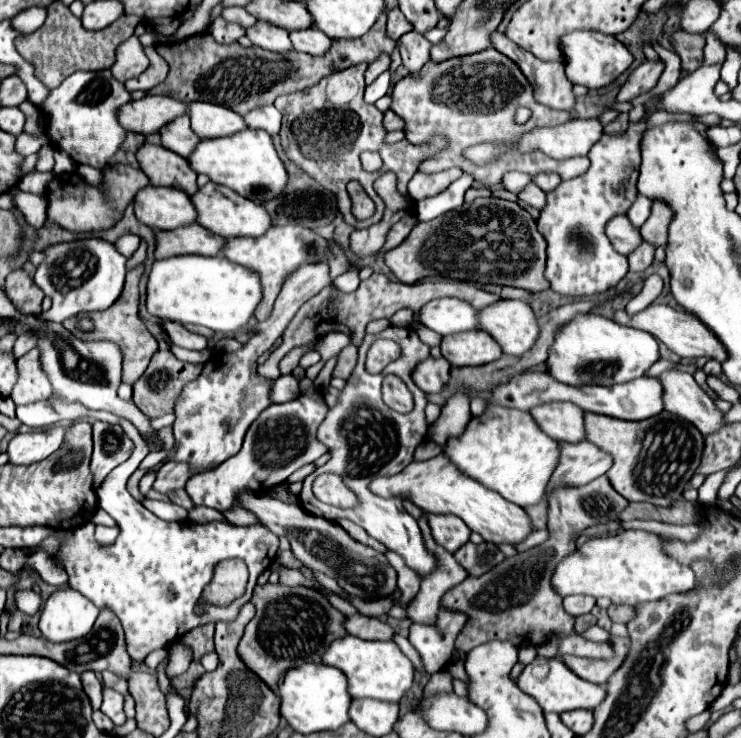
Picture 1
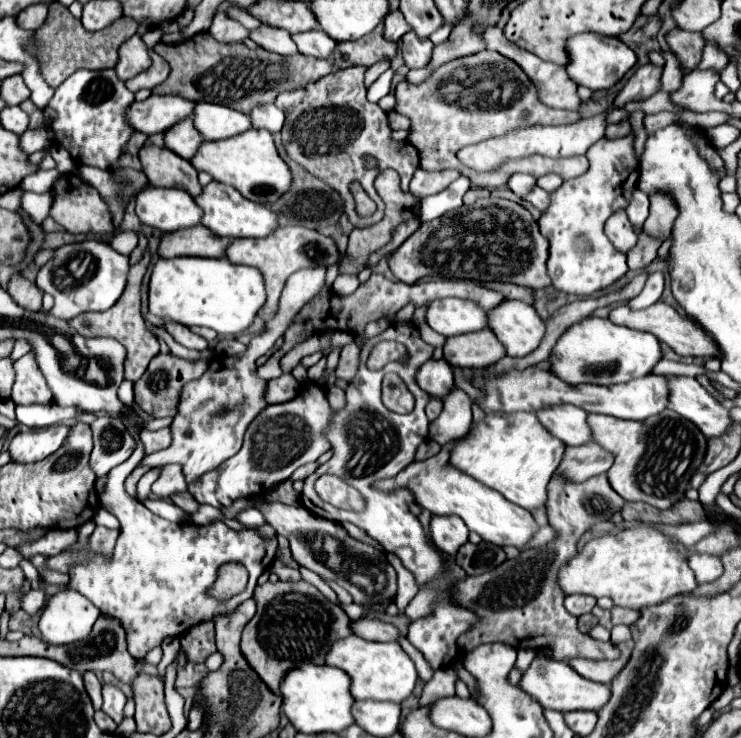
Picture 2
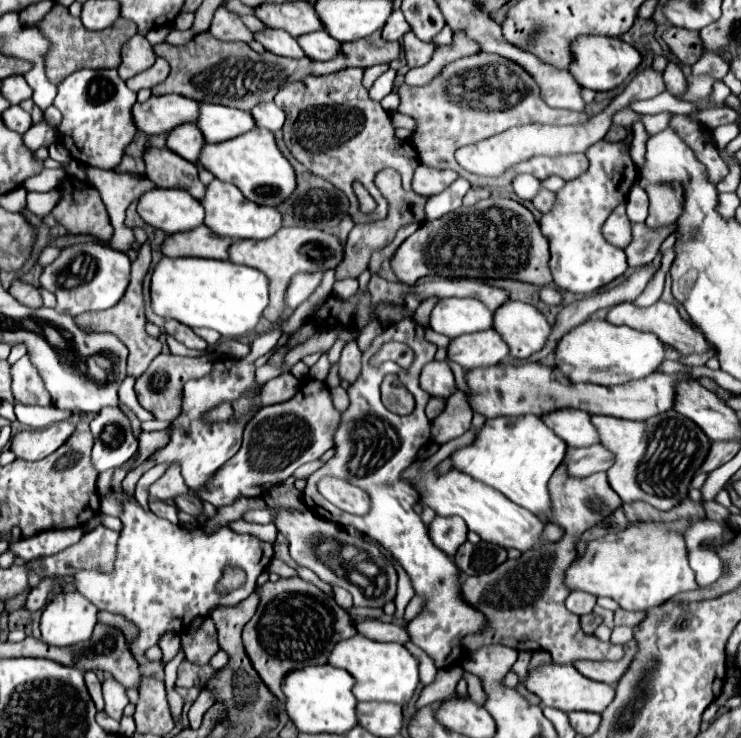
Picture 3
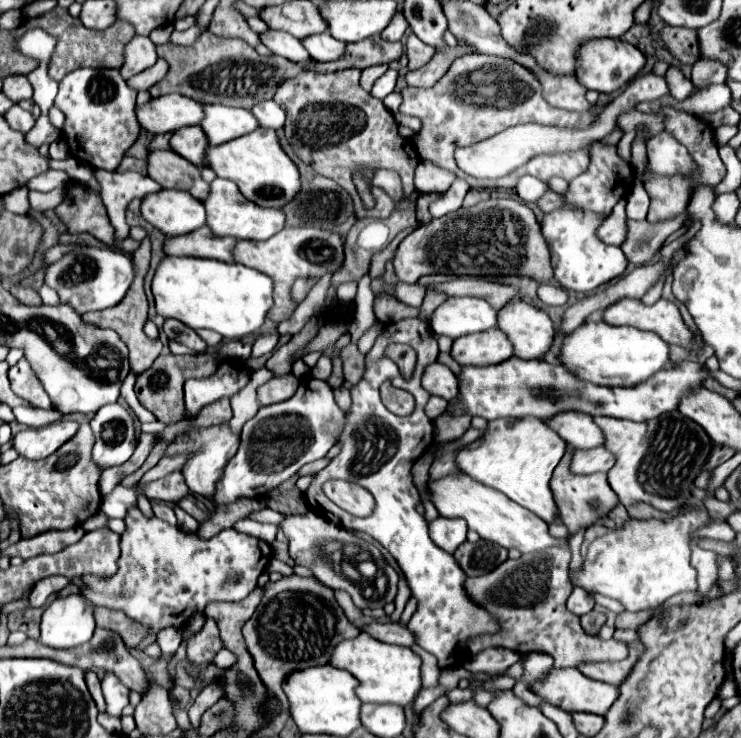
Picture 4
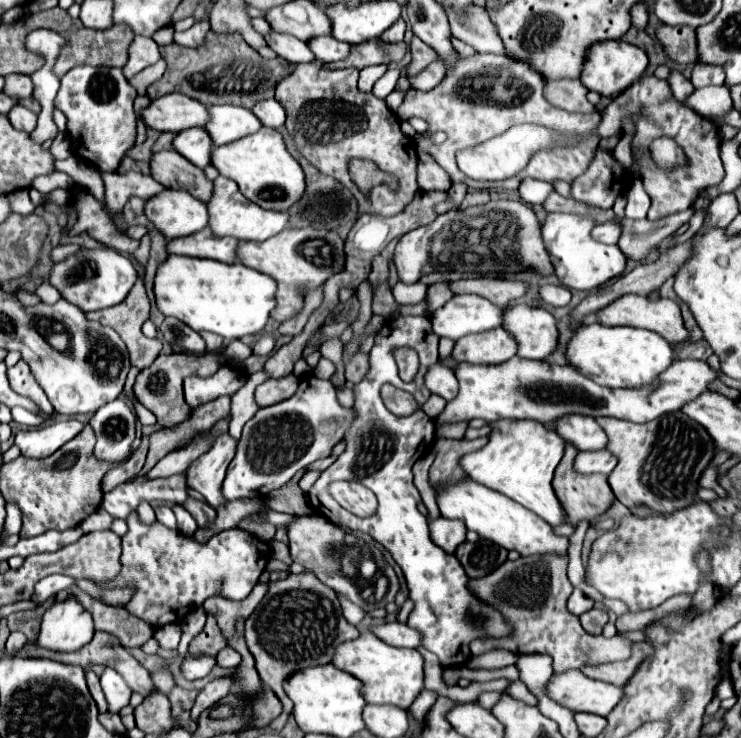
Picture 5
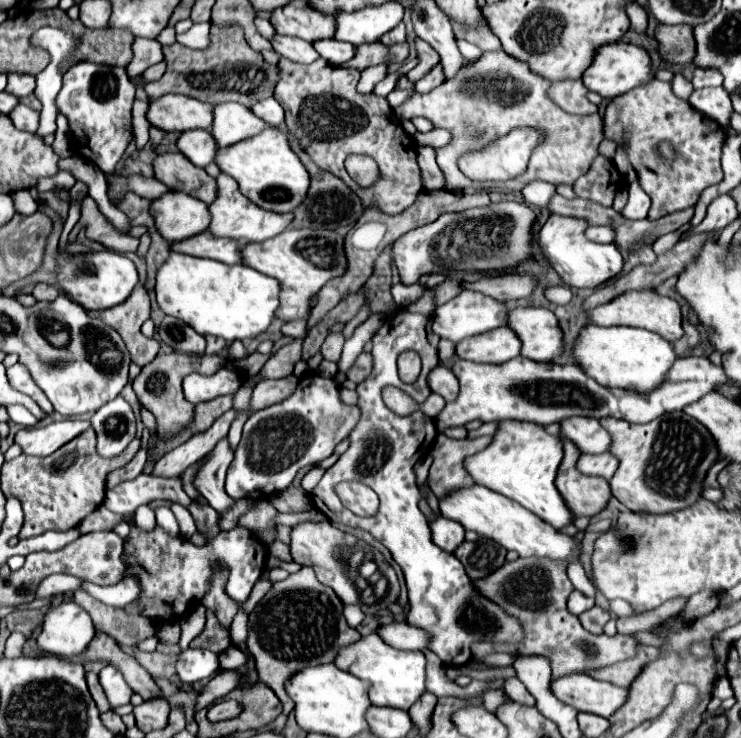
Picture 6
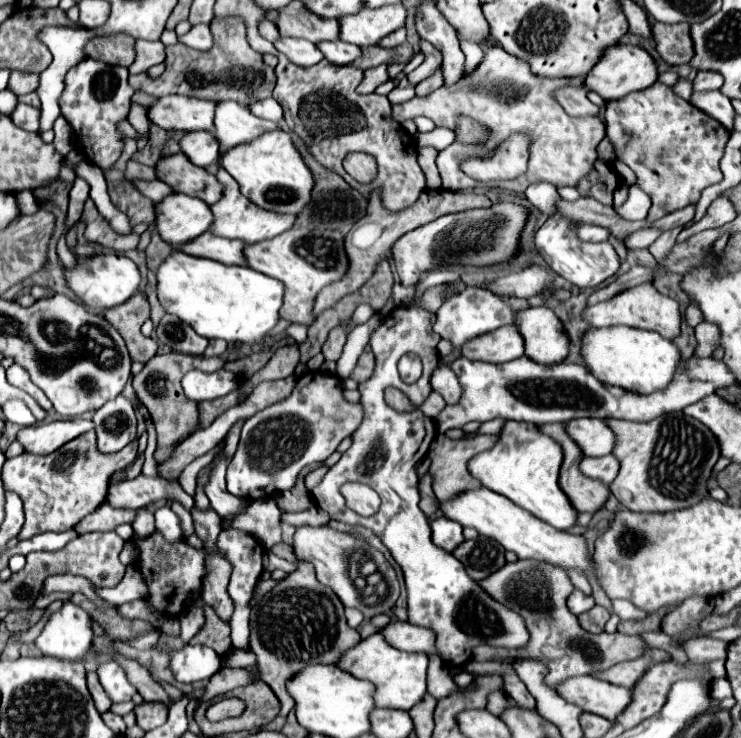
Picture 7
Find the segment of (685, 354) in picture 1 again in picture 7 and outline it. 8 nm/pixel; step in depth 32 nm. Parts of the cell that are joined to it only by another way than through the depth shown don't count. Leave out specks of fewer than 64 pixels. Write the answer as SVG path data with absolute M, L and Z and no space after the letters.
M646 280L644 284L638 284L636 288L628 288L620 294L616 294L612 300L594 304L594 306L586 306L582 310L582 318L594 326L594 328L604 328L604 326L630 326L630 328L642 328L642 330L656 330L658 334L662 334L664 338L672 340L680 334L680 310L678 310L678 302L662 296L652 280Z

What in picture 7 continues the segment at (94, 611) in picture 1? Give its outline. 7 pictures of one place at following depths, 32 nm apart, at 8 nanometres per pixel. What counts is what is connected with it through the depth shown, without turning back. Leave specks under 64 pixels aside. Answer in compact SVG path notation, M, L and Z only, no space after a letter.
M72 602L50 616L42 634L36 638L36 648L44 656L76 662L86 656L92 646L92 628L88 612Z

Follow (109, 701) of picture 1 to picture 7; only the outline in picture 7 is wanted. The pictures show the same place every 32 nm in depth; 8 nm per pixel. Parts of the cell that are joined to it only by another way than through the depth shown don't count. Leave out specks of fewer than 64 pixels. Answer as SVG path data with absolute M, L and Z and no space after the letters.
M106 660L98 666L98 676L100 676L100 684L104 686L104 690L108 692L112 702L124 702L130 700L136 694L136 688L132 688L124 668L116 662L116 660Z

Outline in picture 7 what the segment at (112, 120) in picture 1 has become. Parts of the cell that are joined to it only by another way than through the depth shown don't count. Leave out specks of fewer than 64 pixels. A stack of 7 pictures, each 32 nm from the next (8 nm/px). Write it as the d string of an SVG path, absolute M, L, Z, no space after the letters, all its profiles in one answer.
M84 58L66 74L66 90L60 98L62 116L74 130L76 150L84 152L88 162L100 168L110 168L118 160L124 136L120 136L116 124L128 116L132 94L134 90L128 86L128 70L124 66L112 66L100 60Z

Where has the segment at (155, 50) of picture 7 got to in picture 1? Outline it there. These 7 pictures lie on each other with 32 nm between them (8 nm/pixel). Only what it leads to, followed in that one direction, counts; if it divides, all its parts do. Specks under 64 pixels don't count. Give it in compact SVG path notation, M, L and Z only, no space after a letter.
M138 36L128 38L122 42L116 50L116 64L112 66L112 74L120 80L126 82L128 78L136 78L148 68L148 56L144 52L144 46L140 44Z

